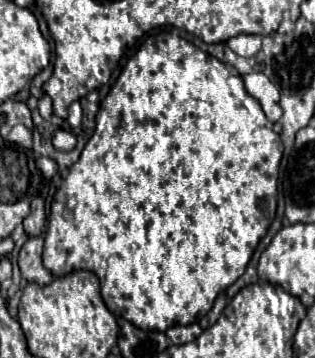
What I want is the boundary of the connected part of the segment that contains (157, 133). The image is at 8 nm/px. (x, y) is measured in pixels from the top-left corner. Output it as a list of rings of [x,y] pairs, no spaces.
[[[167,31],[149,35],[145,39],[141,49],[123,67],[121,77],[117,79],[117,83],[113,85],[107,97],[101,101],[99,113],[95,117],[97,129],[93,137],[87,141],[79,161],[69,169],[69,175],[63,179],[63,185],[59,187],[51,203],[43,265],[53,275],[65,275],[65,273],[71,273],[73,269],[93,271],[101,281],[101,295],[109,311],[117,317],[127,319],[139,329],[167,331],[173,325],[197,323],[197,319],[203,317],[213,307],[215,297],[245,273],[245,267],[257,243],[267,233],[267,227],[275,217],[277,173],[279,173],[279,161],[283,155],[283,143],[279,135],[273,131],[273,123],[265,117],[259,101],[247,93],[241,75],[231,73],[231,69],[223,61],[197,49],[183,37]]]

